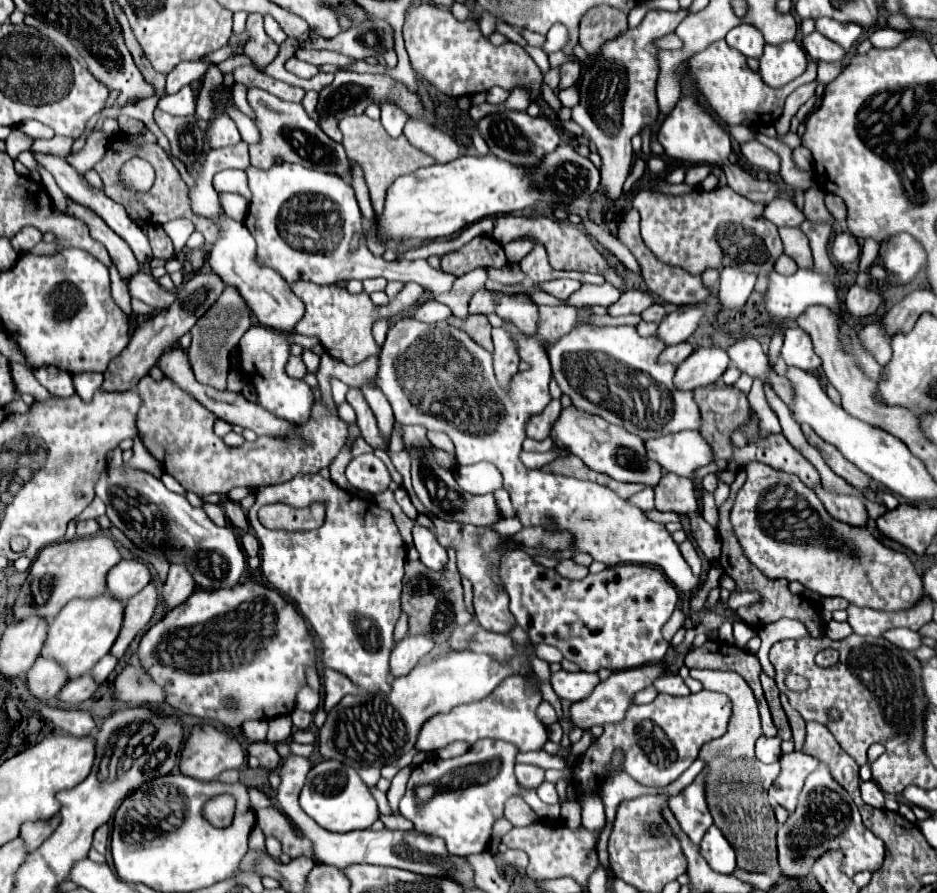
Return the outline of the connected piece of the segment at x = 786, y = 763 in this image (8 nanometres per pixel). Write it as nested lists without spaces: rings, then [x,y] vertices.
[[[792,752],[792,754],[782,754],[780,764],[782,764],[780,776],[770,786],[768,800],[771,806],[779,804],[788,812],[794,812],[804,780],[818,766],[818,760],[806,756],[804,752]]]

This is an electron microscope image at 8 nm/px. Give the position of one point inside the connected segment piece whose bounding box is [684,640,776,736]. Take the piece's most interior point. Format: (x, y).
(710, 655)

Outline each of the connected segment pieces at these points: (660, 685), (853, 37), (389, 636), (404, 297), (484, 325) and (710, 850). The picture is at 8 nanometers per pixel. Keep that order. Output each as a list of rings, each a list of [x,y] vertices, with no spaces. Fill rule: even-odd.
[[[664,674],[654,680],[654,686],[658,692],[670,694],[670,696],[688,696],[690,690],[684,684],[684,680],[678,674]]]
[[[818,18],[816,20],[816,30],[820,34],[824,34],[826,38],[834,40],[836,44],[840,44],[844,50],[850,50],[854,46],[854,42],[858,42],[858,38],[862,36],[862,26],[858,24],[844,24],[832,18]]]
[[[300,474],[288,482],[256,488],[258,500],[248,510],[248,522],[260,540],[262,572],[272,588],[288,598],[300,616],[310,624],[320,640],[320,658],[326,668],[348,676],[360,692],[388,692],[390,690],[390,650],[394,646],[394,624],[400,616],[400,594],[406,564],[406,546],[392,520],[392,514],[372,504],[368,498],[358,498],[334,482],[324,480],[320,474]],[[266,504],[288,504],[292,508],[308,508],[312,504],[324,504],[326,518],[318,530],[312,532],[284,532],[268,530],[258,522],[258,508]]]
[[[294,282],[292,292],[304,302],[306,312],[298,326],[294,326],[296,334],[306,334],[306,336],[316,336],[320,344],[326,348],[328,354],[334,358],[342,360],[344,364],[358,364],[366,360],[368,356],[374,354],[374,340],[372,340],[372,326],[378,318],[392,320],[396,316],[404,316],[410,308],[414,308],[422,300],[422,286],[408,282],[404,288],[386,304],[386,306],[376,306],[370,302],[370,298],[362,294],[350,294],[344,286],[318,286],[312,282]]]
[[[478,314],[478,316],[468,316],[466,320],[460,320],[460,318],[456,318],[456,316],[450,316],[448,324],[454,326],[454,328],[460,328],[460,330],[464,330],[464,332],[468,332],[470,338],[472,338],[474,342],[482,344],[488,352],[494,350],[494,348],[492,348],[492,338],[490,338],[492,326],[490,326],[490,322],[488,322],[486,316]]]
[[[710,826],[702,838],[700,854],[714,872],[730,874],[736,868],[736,854],[716,826]]]

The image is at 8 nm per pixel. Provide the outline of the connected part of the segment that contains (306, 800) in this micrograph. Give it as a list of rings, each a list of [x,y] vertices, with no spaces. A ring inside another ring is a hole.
[[[322,760],[310,770],[306,784],[300,792],[300,806],[312,820],[316,820],[322,828],[330,832],[370,828],[372,822],[378,820],[378,806],[368,792],[368,786],[360,780],[354,768],[350,770],[336,760]]]

